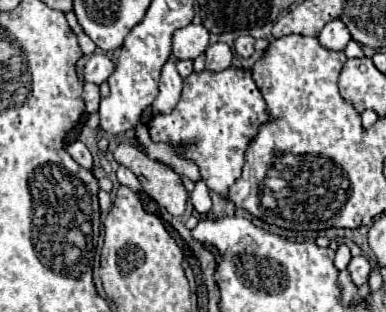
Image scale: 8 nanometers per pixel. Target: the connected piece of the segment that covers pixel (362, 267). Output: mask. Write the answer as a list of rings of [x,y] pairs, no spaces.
[[[354,256],[348,264],[348,270],[350,270],[350,276],[354,280],[356,286],[362,286],[364,282],[368,282],[368,274],[370,274],[370,262],[366,256]]]

